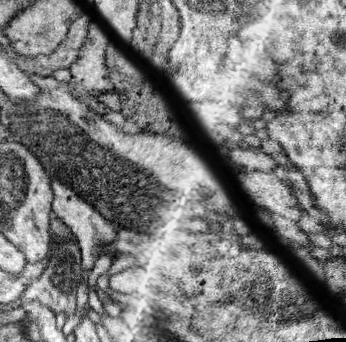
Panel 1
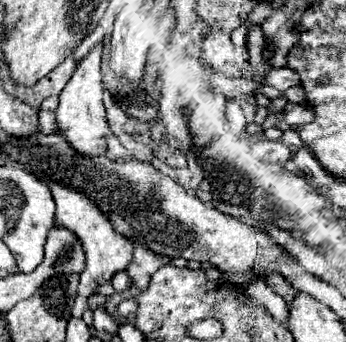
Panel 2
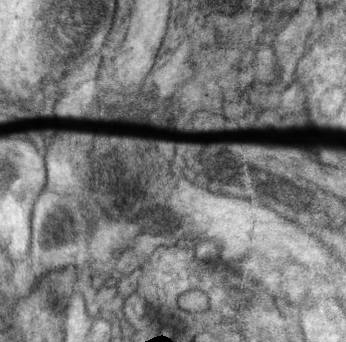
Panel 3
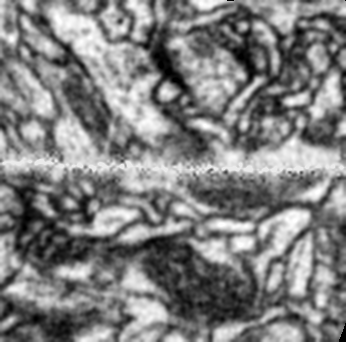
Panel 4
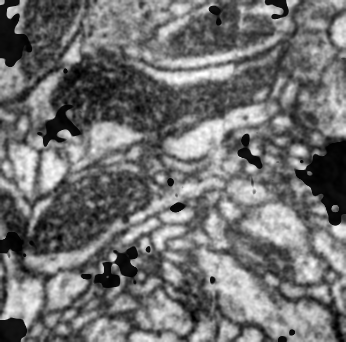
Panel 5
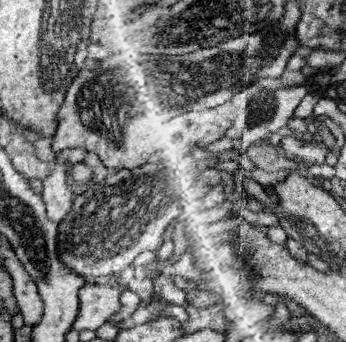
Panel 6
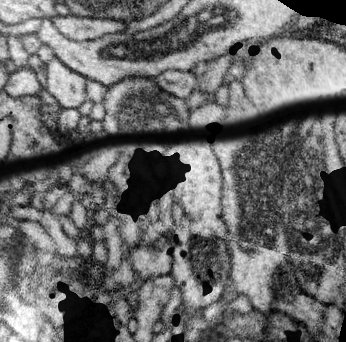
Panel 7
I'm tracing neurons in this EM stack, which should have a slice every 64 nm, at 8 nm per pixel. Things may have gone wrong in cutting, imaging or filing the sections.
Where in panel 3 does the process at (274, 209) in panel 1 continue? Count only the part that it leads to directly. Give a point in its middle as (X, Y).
(340, 183)

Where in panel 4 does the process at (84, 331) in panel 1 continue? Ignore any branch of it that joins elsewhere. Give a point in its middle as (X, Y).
(327, 103)

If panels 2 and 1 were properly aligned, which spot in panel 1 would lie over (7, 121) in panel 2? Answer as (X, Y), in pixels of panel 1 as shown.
(17, 94)

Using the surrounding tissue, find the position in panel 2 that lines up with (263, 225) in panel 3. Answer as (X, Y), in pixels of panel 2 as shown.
(264, 251)

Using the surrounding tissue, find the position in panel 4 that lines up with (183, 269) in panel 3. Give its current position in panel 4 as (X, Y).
(202, 83)

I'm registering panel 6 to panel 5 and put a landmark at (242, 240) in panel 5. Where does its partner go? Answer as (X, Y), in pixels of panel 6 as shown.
(259, 202)

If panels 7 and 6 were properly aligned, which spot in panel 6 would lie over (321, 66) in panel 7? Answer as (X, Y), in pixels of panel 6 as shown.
(10, 73)

